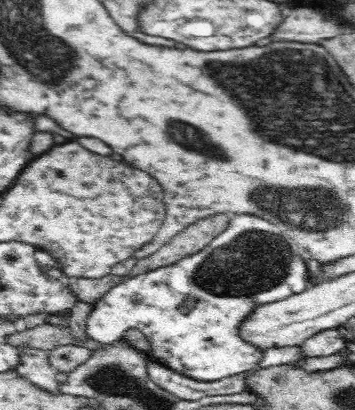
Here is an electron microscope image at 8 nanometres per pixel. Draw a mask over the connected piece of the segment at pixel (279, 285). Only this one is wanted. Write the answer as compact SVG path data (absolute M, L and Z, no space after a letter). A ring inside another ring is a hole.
M248 214L230 215L228 225L201 251L180 259L176 264L158 267L125 279L93 304L86 320L88 337L99 344L123 340L128 329L140 329L150 343L150 359L196 381L211 382L254 369L261 363L263 351L244 343L238 336L238 325L259 305L280 301L304 291L308 285L305 261L290 253L289 241L278 235L278 226L261 217Z

